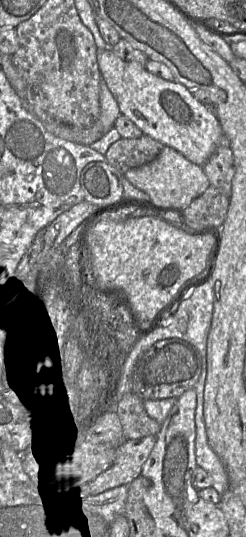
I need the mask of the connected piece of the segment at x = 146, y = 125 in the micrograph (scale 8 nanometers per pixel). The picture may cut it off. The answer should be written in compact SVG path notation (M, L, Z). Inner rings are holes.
M111 49L97 51L98 68L102 80L113 94L120 112L132 121L143 134L171 147L182 154L190 162L204 166L219 144L222 143L224 133L217 116L205 105L196 100L192 92L176 81L167 81L148 72L135 62L127 62L118 57Z

